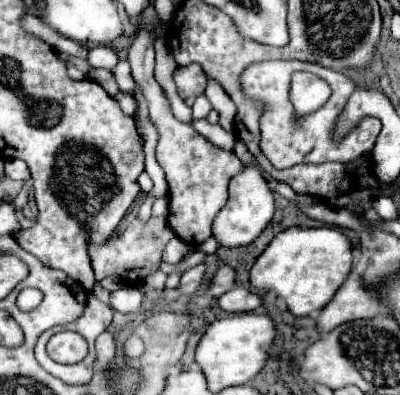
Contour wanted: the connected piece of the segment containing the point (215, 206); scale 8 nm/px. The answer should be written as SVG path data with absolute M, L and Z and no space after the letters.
M138 29L128 51L128 61L132 65L132 77L138 83L144 99L148 101L148 119L158 131L156 159L164 169L170 195L170 215L168 223L174 233L188 245L198 247L212 237L212 221L228 199L228 181L244 169L242 161L232 153L208 143L192 123L182 123L174 117L170 101L166 99L162 87L154 79L154 41L156 37L144 29Z

